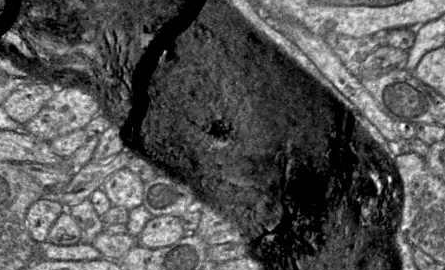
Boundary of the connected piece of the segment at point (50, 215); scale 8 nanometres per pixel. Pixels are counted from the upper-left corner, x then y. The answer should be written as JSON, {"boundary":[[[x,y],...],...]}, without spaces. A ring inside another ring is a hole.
{"boundary":[[[41,198],[27,210],[26,224],[31,237],[37,242],[47,241],[48,233],[54,222],[66,210],[66,207],[52,199]]]}

